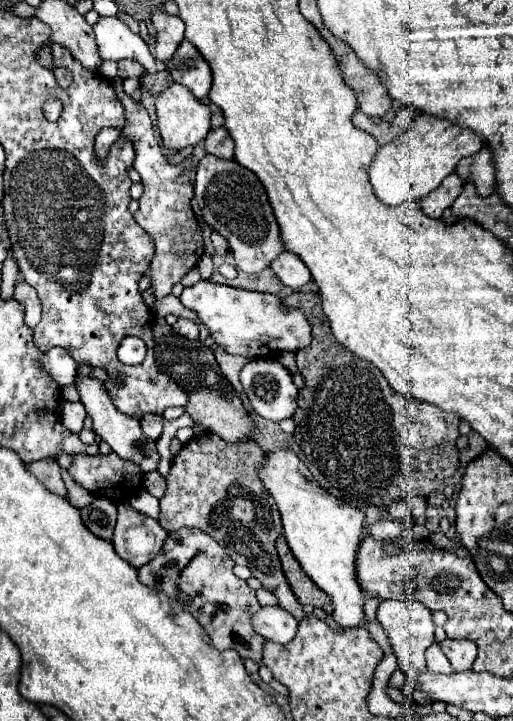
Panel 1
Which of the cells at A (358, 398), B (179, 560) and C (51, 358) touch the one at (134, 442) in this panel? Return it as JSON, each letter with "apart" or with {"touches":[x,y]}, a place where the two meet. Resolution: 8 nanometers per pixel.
{"A":"apart","B":"apart","C":{"touches":[76,373]}}

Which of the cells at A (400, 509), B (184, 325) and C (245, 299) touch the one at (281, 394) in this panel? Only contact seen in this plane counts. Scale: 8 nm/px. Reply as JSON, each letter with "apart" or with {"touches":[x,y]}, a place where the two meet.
{"A":"apart","B":"apart","C":{"touches":[262,356]}}

